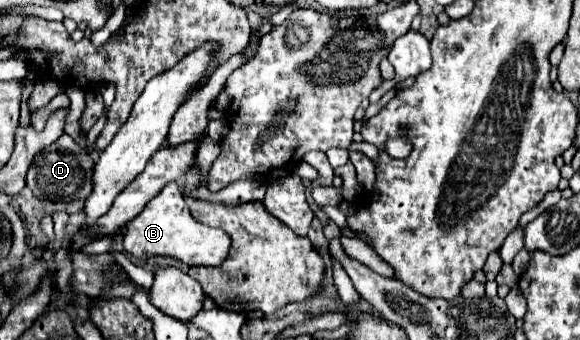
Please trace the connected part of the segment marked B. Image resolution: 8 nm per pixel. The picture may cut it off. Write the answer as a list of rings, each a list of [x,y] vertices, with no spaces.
[[[174,181],[166,183],[162,193],[150,199],[148,205],[142,209],[142,213],[134,217],[134,221],[130,221],[124,231],[124,253],[130,253],[142,261],[146,261],[148,257],[166,255],[190,267],[192,265],[220,265],[226,259],[228,247],[230,247],[230,237],[224,231],[212,229],[192,219],[186,199],[180,193],[178,183]]]

